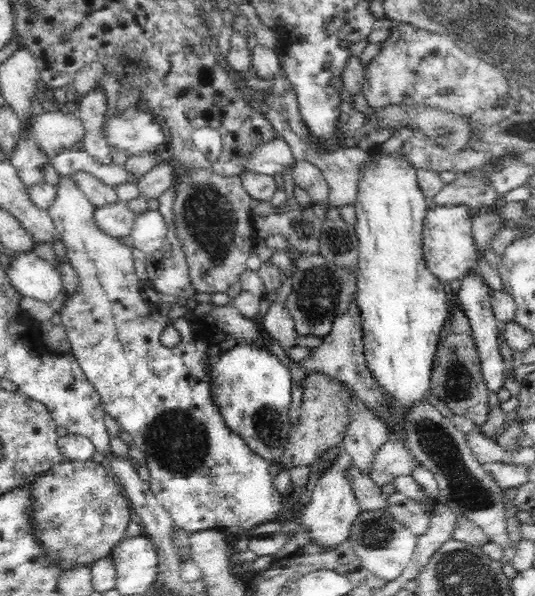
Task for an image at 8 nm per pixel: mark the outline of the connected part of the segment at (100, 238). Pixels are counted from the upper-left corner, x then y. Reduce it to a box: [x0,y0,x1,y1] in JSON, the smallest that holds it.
[47,177,282,535]

